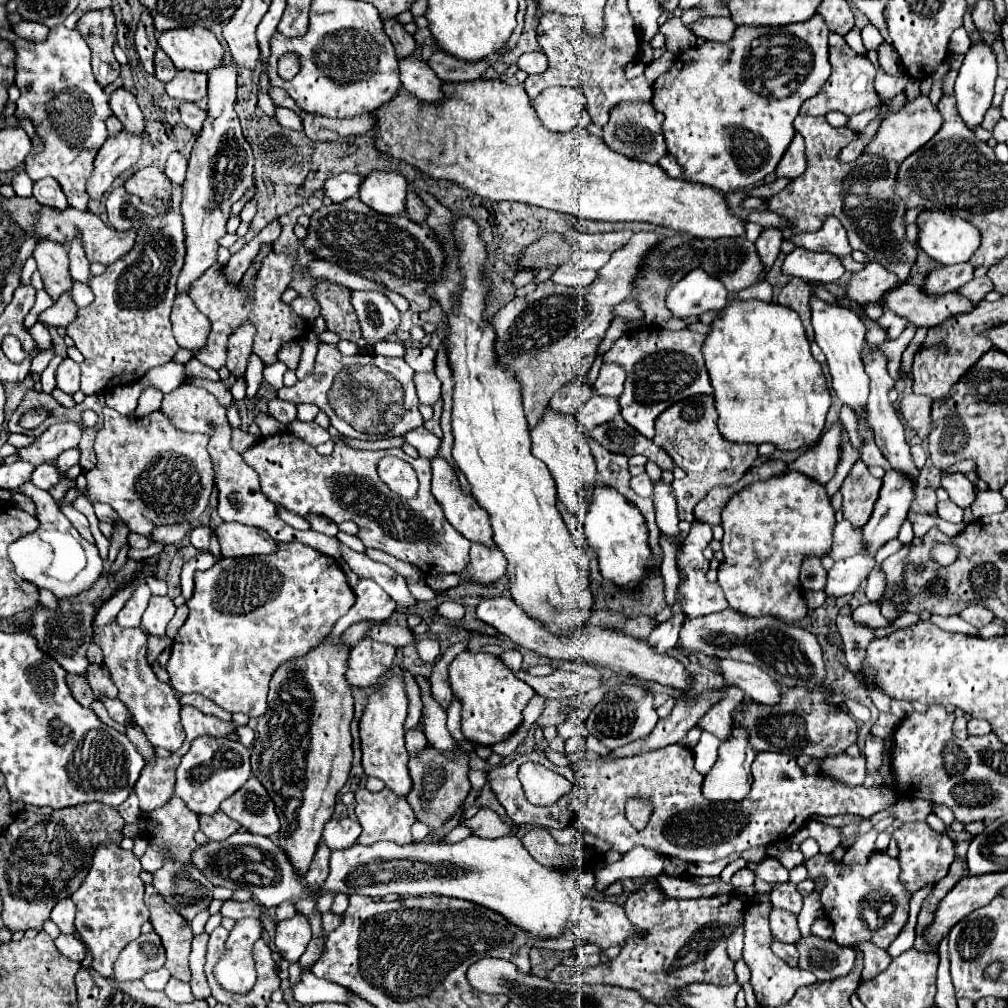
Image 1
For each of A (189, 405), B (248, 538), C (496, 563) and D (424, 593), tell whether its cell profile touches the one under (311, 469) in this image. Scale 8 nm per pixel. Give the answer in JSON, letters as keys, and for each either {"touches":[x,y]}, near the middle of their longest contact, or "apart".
{"A":{"touches":[258,478]},"B":"apart","C":{"touches":[467,559]},"D":{"touches":[398,558]}}

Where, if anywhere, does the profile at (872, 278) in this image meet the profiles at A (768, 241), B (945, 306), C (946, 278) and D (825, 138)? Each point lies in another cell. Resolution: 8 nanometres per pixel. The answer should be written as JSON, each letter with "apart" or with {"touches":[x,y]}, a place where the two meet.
{"A":"apart","B":{"touches":[885,292]},"C":"apart","D":{"touches":[886,270]}}

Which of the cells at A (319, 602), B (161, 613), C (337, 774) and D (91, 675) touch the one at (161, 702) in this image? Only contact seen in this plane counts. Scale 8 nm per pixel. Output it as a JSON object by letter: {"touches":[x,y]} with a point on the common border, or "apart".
{"A":{"touches":[173,689]},"B":{"touches":[144,630]},"C":"apart","D":{"touches":[111,679]}}

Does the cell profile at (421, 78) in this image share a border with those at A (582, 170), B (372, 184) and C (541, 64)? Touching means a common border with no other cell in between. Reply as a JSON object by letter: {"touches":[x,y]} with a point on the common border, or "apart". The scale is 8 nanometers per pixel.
{"A":{"touches":[423,100]},"B":"apart","C":"apart"}

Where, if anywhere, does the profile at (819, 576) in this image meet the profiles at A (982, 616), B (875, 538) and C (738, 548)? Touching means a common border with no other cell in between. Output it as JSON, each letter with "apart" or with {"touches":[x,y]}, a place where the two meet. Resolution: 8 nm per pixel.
{"A":"apart","B":"apart","C":{"touches":[800,568]}}

